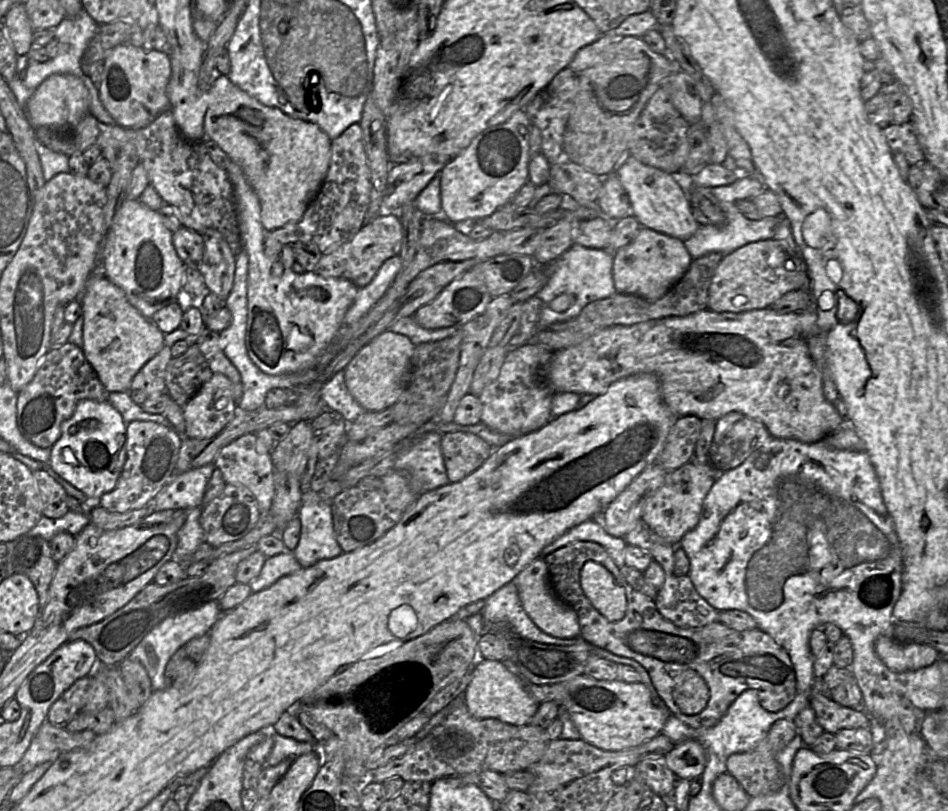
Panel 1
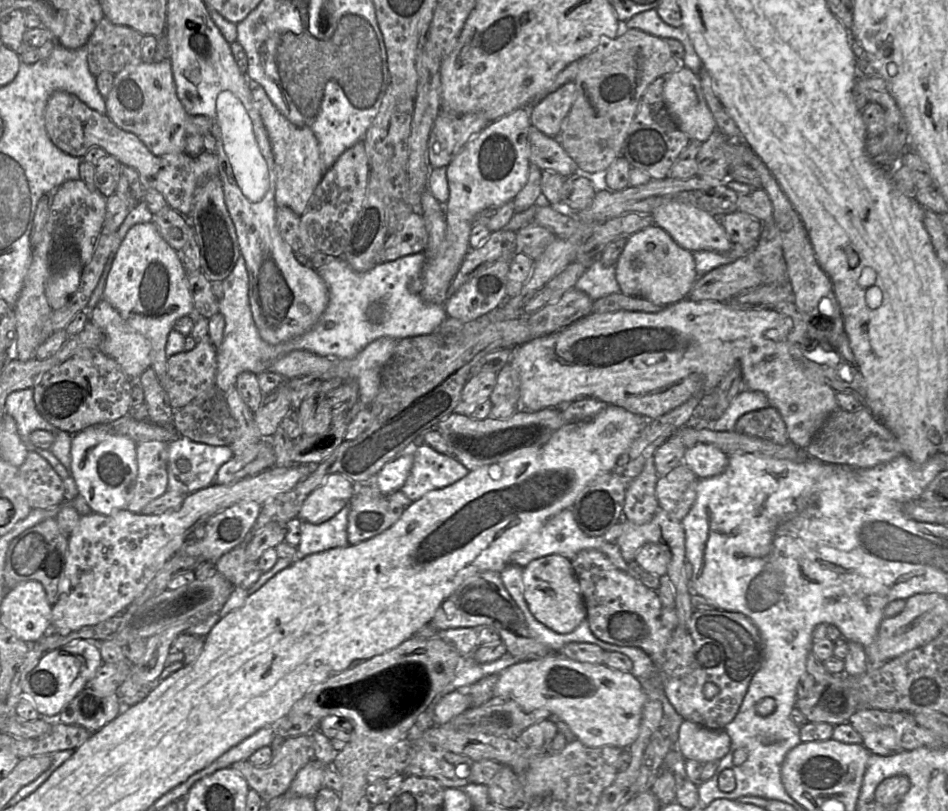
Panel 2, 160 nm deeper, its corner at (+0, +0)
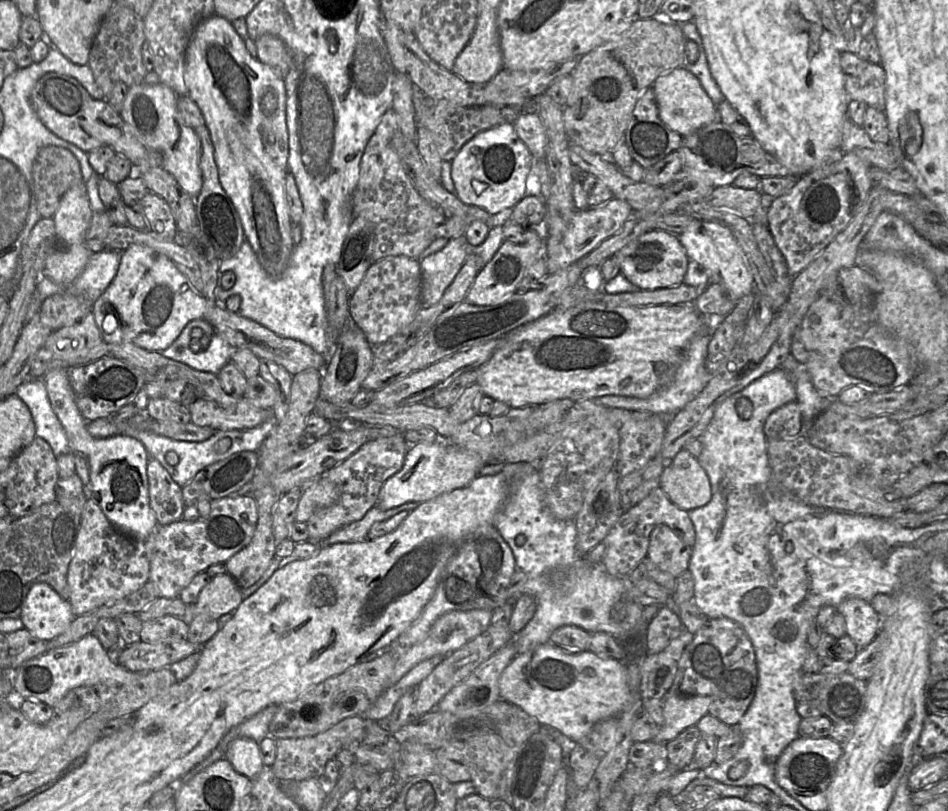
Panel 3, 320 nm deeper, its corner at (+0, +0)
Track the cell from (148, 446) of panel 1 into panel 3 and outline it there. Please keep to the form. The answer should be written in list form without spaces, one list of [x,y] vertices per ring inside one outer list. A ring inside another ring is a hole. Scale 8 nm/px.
[[[150,457],[147,464],[150,506],[155,513],[158,525],[168,525],[183,520],[186,505],[183,500],[182,487],[178,485],[155,458]]]

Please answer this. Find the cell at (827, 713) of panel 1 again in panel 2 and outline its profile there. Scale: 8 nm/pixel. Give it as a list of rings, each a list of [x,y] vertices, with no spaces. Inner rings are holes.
[[[860,709],[848,723],[861,735],[862,745],[876,755],[892,755],[903,750],[903,734],[917,726],[910,712],[877,709]]]

